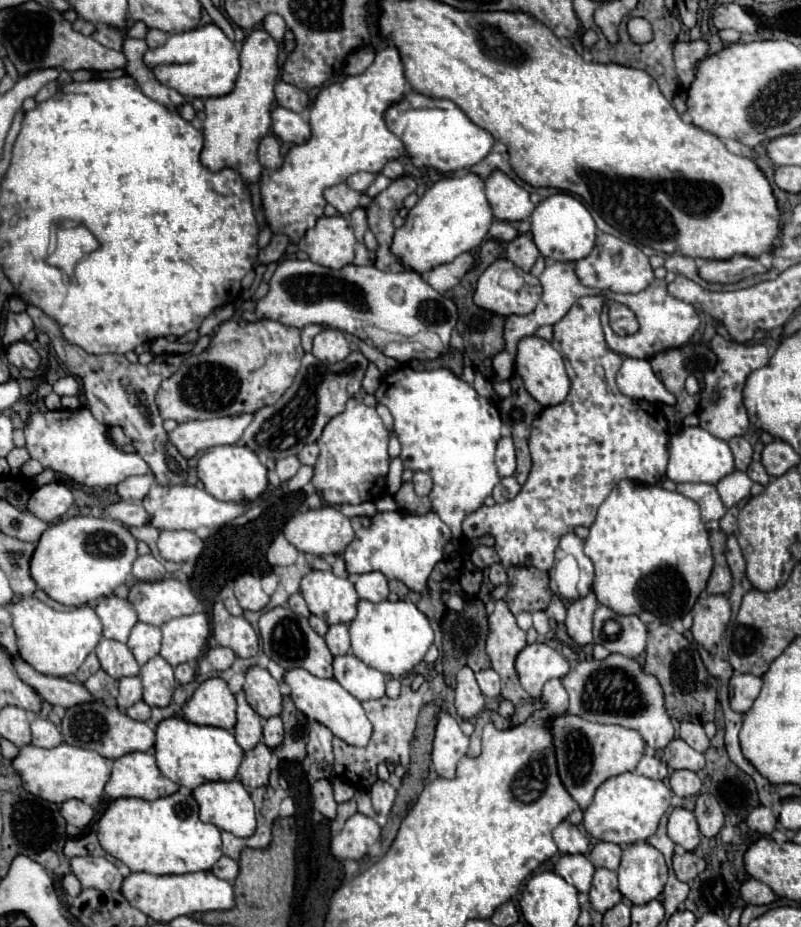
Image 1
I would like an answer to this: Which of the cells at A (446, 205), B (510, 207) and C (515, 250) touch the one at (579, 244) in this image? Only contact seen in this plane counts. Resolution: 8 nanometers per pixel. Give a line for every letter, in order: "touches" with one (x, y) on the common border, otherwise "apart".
A: apart
B: touches (532, 210)
C: touches (535, 245)

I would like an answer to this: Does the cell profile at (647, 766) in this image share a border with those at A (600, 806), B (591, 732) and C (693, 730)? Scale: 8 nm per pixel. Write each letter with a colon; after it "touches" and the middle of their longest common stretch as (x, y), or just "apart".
A: touches (649, 777)
B: touches (638, 762)
C: apart

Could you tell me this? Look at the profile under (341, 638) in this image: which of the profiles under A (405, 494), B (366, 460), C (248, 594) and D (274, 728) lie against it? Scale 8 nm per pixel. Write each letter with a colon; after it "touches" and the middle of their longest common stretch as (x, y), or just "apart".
A: apart
B: apart
C: apart
D: apart

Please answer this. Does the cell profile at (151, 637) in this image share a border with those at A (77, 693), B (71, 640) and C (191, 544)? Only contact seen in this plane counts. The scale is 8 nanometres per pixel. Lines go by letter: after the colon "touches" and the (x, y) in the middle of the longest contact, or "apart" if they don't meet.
A: apart
B: apart
C: apart

